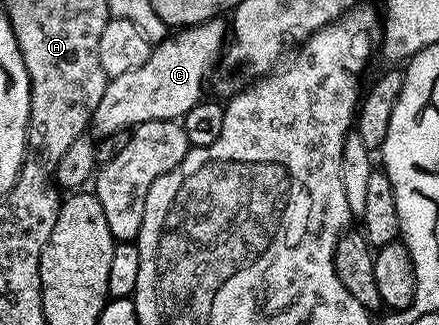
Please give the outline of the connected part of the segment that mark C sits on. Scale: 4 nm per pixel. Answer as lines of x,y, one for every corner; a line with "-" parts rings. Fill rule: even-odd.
220,17
207,19
205,23
169,34
153,46
150,57
138,65
138,69
130,69
130,73
109,79
102,101
98,101
98,109
92,114
91,130
103,137
135,128
146,121
183,120
184,115
205,98
206,84
225,49
230,27
222,20

